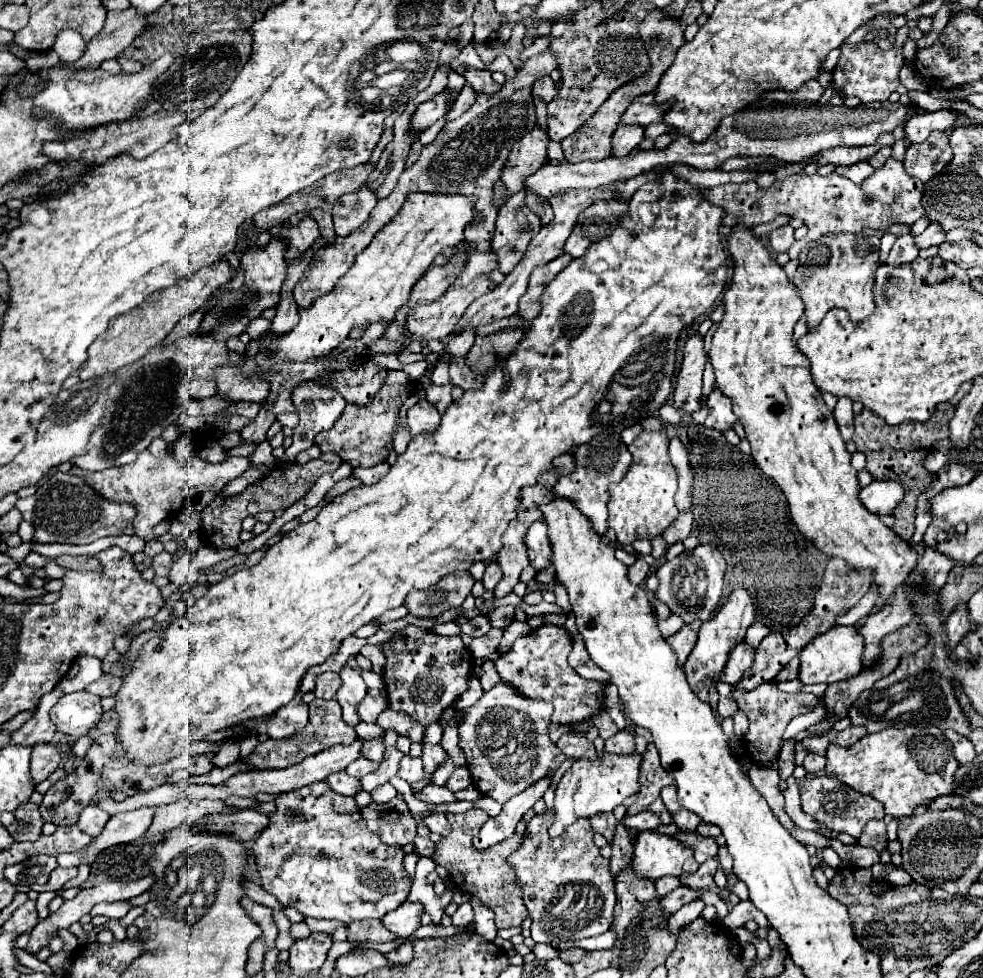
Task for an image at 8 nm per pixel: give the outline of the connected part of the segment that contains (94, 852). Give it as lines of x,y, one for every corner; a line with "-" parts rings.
139,808
139,810
111,816
103,832
87,848
83,848
81,852
67,852
57,856
57,864
61,868
71,868
81,864
91,866
101,850
117,846
117,844
131,844
133,840
141,838
153,820
153,812
155,808

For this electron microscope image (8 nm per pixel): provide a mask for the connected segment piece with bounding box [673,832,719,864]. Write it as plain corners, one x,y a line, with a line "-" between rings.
677,832
677,834
673,834
673,838
675,838
677,842
687,844
687,848
693,850
693,858
695,858
699,864
703,864
703,862
709,860
709,858
717,858
717,850
719,850
719,848
717,848
717,844
715,844
713,838
703,838
703,836
699,836
697,832
687,832
687,834

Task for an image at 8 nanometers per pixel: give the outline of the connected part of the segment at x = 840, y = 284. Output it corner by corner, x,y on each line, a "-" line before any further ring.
825,234
819,240
809,242
799,254
799,268
793,276
799,296
805,304
807,324
815,328
829,308
845,308
851,320
867,318
873,308
873,284
875,284
875,270
879,268
879,252
881,242
875,236
865,234

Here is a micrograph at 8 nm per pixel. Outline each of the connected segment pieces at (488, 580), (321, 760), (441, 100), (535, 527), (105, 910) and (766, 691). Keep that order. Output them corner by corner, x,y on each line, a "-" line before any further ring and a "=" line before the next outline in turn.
489,560
487,564
487,570
485,570
485,576
483,576
483,584
487,590
493,590
495,584
501,580
501,566
495,562
495,560
=
355,740
351,746
333,746
327,748
325,752
319,752
317,756
309,756
299,764
293,764
289,768
283,770
261,770
261,772
239,772
235,776
231,776
229,780
225,780
223,784
217,786
191,786
189,788
189,798
193,800
201,800
201,798
209,798
209,800
225,800
227,796
245,796
251,798
259,792
269,792
269,794
281,794
281,792
293,792
297,788
315,784
315,782
323,782
327,780
329,774
333,772
341,772
345,770
353,760
359,758
361,752
361,740
=
443,90
441,94
437,94
431,102
419,104
417,112
413,114
413,120
411,120
413,132
419,134
421,130
429,128
435,120
443,118
447,112
447,104
449,104
449,90
=
541,520
529,526
525,534
525,546
529,552
529,562
537,572
551,564
551,544
547,538
547,526
=
117,902
117,904
99,904
97,908
93,908
91,916
107,916
107,918
123,918
127,912
131,910
131,906
127,902
=
765,682
765,684
757,686
755,690
749,690
749,692
743,690
743,688
735,688
733,698
737,700
739,710
743,710
747,714
747,718
749,718
749,730
747,730
747,734
743,738
743,744
747,746
747,752
757,762
771,760
779,752
781,736
785,732
785,726
791,722
791,718
795,718
799,714
805,714
805,712
811,712
819,702
817,696
805,694
805,692
785,694
773,682

